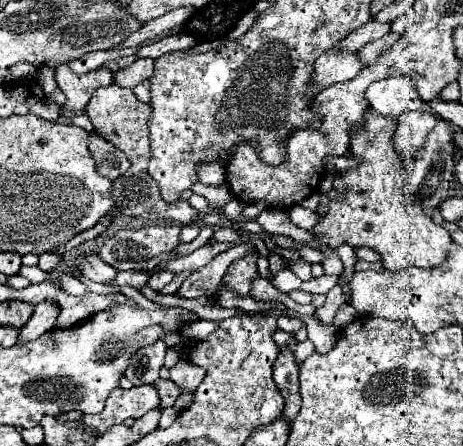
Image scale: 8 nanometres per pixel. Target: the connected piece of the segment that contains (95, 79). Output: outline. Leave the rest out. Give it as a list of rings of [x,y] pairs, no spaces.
[[[60,64],[56,68],[56,82],[58,82],[58,88],[66,96],[66,104],[62,106],[62,110],[80,112],[86,108],[86,104],[92,98],[92,92],[96,88],[112,84],[112,72],[110,70],[94,70],[94,72],[76,76],[66,64]]]

